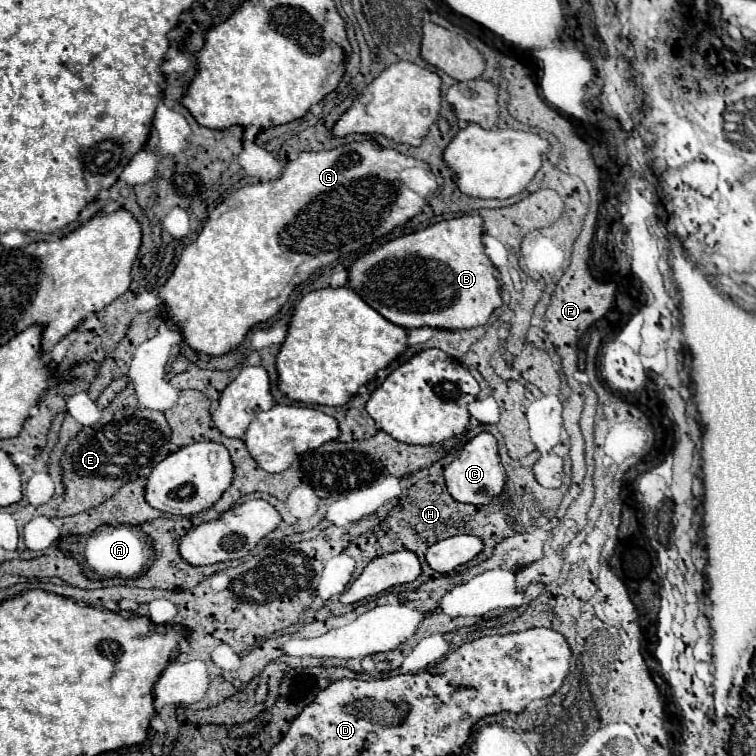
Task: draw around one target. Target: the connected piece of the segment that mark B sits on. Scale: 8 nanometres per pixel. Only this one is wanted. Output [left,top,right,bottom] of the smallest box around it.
[348,215,502,329]

